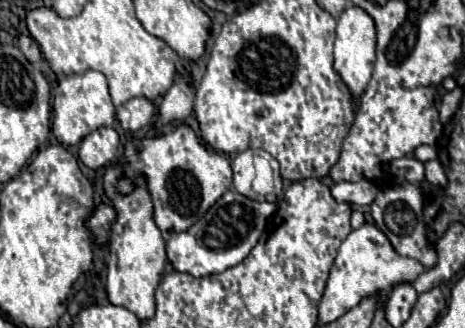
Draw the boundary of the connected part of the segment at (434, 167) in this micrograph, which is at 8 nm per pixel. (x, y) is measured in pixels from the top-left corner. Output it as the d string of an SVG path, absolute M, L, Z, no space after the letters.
M426 161L426 181L434 187L446 187L448 185L448 177L444 173L444 167L440 161Z

